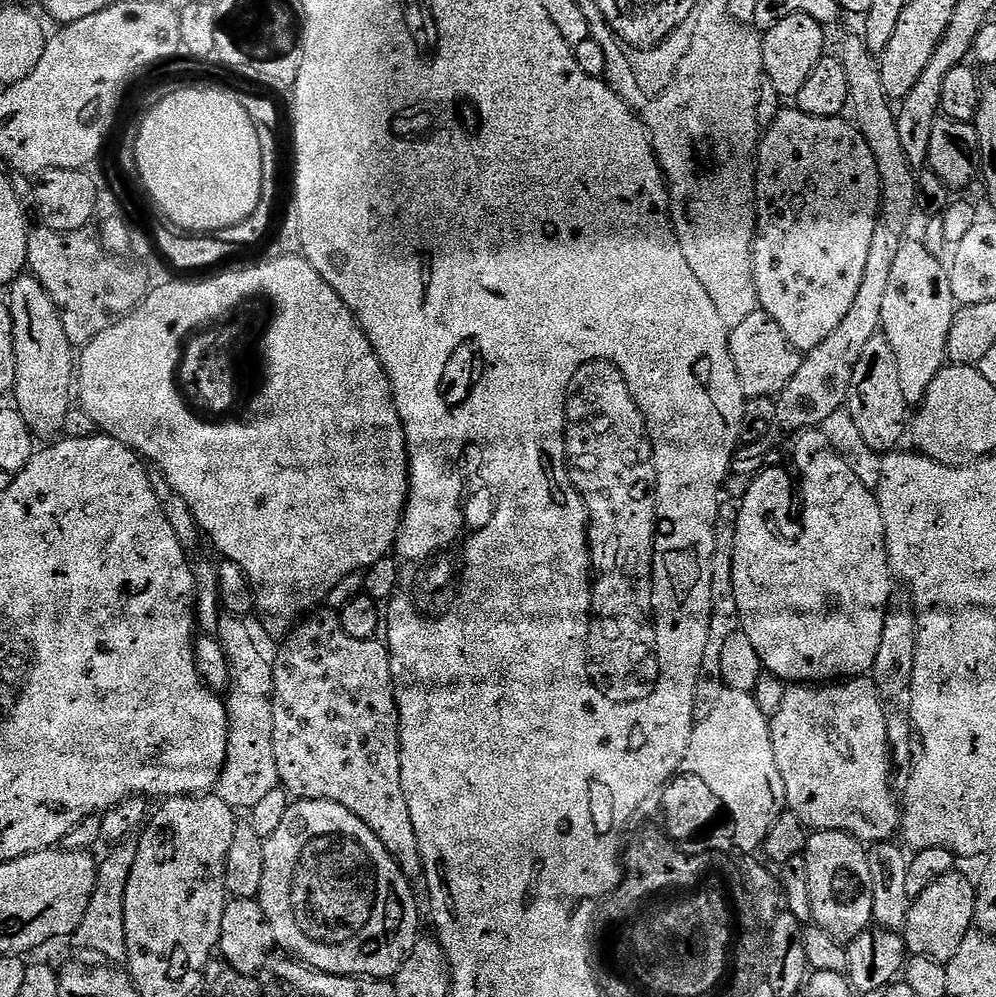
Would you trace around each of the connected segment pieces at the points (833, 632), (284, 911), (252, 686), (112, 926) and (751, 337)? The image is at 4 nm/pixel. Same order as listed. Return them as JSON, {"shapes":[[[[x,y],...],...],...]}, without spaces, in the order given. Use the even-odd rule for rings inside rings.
{"shapes":[[[[823,430],[803,431],[795,437],[796,445],[792,448],[792,460],[796,463],[796,476],[791,476],[784,468],[765,467],[747,485],[742,499],[739,501],[736,537],[734,538],[734,554],[732,569],[734,570],[734,592],[738,594],[738,610],[740,626],[750,638],[754,650],[758,650],[761,665],[771,675],[785,682],[836,682],[841,678],[855,678],[871,673],[882,641],[883,622],[886,618],[888,599],[894,591],[892,569],[888,567],[888,544],[884,541],[884,523],[880,503],[876,501],[876,493],[860,481],[858,474],[846,466],[844,459],[830,446]]],[[[296,800],[289,803],[282,822],[264,841],[264,869],[262,870],[262,886],[260,887],[260,909],[266,914],[270,922],[270,930],[274,934],[277,945],[287,955],[300,960],[304,964],[314,966],[323,972],[329,972],[335,976],[372,976],[376,980],[388,980],[395,977],[400,969],[400,963],[408,957],[408,952],[415,946],[418,939],[416,931],[420,928],[420,908],[416,905],[416,896],[413,885],[402,874],[400,865],[396,863],[382,846],[375,834],[346,806],[338,806],[329,800]]],[[[224,614],[214,633],[228,659],[228,745],[226,762],[214,792],[234,810],[250,810],[258,806],[260,799],[280,784],[278,762],[274,762],[272,665],[269,657],[260,653],[251,630],[244,624],[247,623],[237,615]]],[[[132,838],[114,847],[103,860],[99,861],[96,869],[95,888],[90,896],[90,903],[86,906],[82,922],[76,928],[74,940],[84,948],[98,952],[114,964],[127,961],[128,951],[125,946],[125,892],[129,882],[130,870],[133,869],[134,859],[137,857],[139,839]]],[[[757,310],[744,319],[738,327],[728,333],[730,354],[734,358],[734,366],[738,370],[738,378],[744,387],[745,397],[770,396],[776,398],[784,387],[797,374],[801,363],[801,353],[782,334],[782,326],[770,318],[770,314]]]]}

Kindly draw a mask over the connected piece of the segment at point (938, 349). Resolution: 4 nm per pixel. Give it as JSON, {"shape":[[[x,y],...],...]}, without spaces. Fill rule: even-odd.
{"shape":[[[905,239],[896,249],[886,295],[883,296],[880,327],[882,335],[890,342],[890,350],[894,350],[894,358],[898,358],[898,382],[902,382],[902,394],[910,406],[923,404],[930,382],[934,382],[934,378],[946,366],[946,338],[950,334],[950,326],[957,311],[958,305],[954,298],[954,290],[950,286],[948,268],[940,265],[939,258],[926,245],[919,244],[916,240]]]}

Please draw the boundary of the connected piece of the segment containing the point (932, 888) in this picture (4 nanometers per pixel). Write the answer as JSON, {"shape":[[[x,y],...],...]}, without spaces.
{"shape":[[[956,870],[947,872],[913,899],[912,908],[902,929],[904,943],[912,956],[925,956],[947,965],[948,960],[958,954],[962,938],[966,938],[966,934],[973,931],[977,885],[973,881],[971,884],[966,877],[959,876],[958,873]]]}

